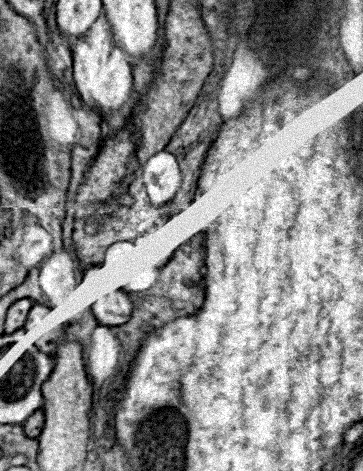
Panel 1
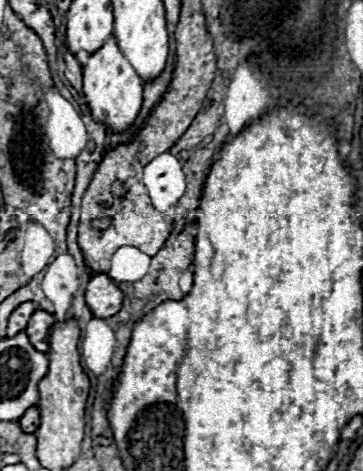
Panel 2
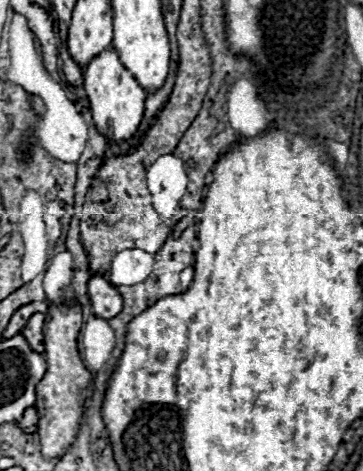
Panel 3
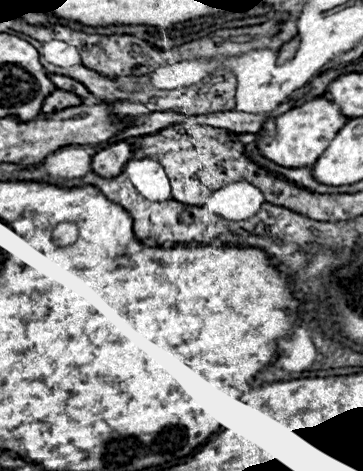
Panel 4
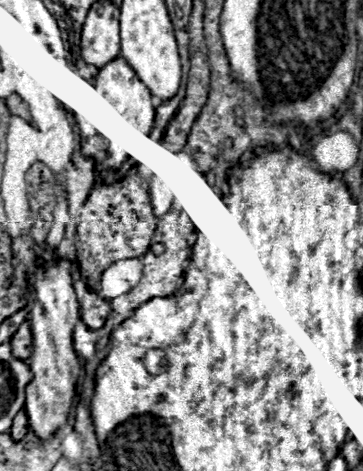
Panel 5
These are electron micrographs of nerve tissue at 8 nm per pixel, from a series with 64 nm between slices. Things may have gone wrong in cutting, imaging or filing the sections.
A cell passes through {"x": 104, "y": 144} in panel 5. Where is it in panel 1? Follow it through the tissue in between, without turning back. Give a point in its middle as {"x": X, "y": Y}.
{"x": 101, "y": 70}

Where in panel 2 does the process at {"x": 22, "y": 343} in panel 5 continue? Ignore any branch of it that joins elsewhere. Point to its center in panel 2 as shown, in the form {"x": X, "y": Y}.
{"x": 42, "y": 322}

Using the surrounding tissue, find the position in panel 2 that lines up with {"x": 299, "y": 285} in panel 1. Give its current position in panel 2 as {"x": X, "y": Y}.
{"x": 290, "y": 275}

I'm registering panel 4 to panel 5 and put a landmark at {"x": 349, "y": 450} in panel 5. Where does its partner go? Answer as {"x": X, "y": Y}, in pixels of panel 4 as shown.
{"x": 10, "y": 463}

